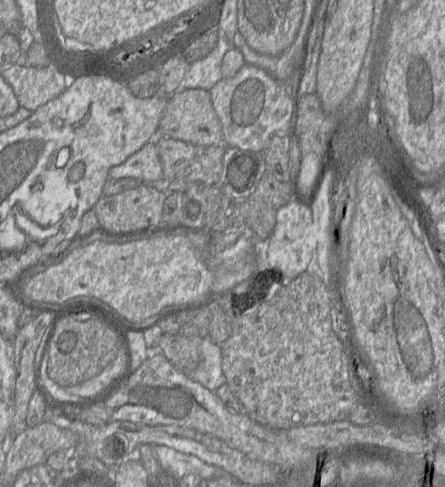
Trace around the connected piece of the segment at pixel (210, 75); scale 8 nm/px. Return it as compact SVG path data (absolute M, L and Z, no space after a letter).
M219 28L215 48L204 58L190 64L182 82L181 89L211 88L222 78L221 65L225 53L230 49L226 34Z

